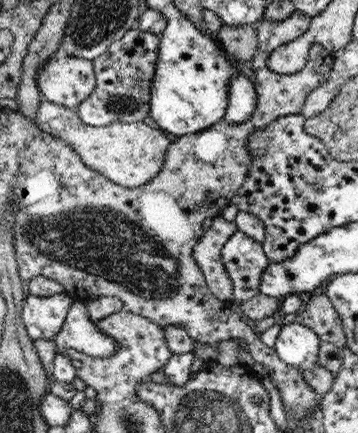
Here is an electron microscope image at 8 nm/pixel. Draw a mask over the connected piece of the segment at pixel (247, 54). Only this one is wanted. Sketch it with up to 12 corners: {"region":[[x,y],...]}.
{"region":[[256,24],[223,25],[216,39],[228,55],[248,63],[258,52]]}

